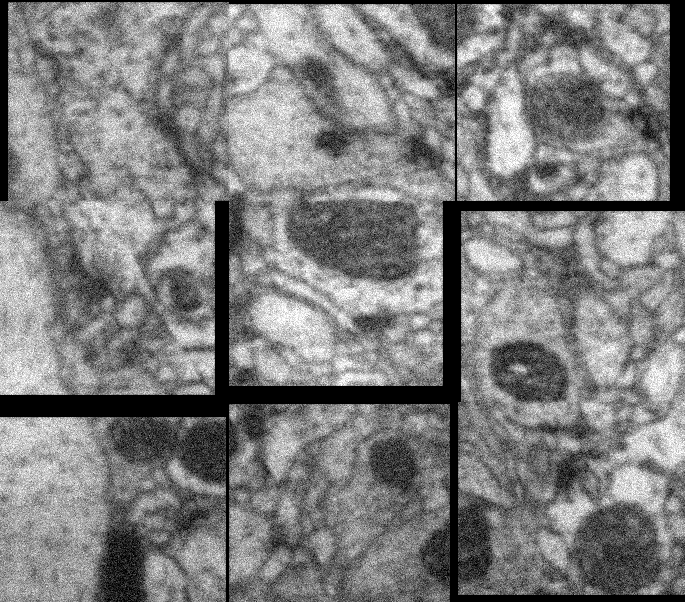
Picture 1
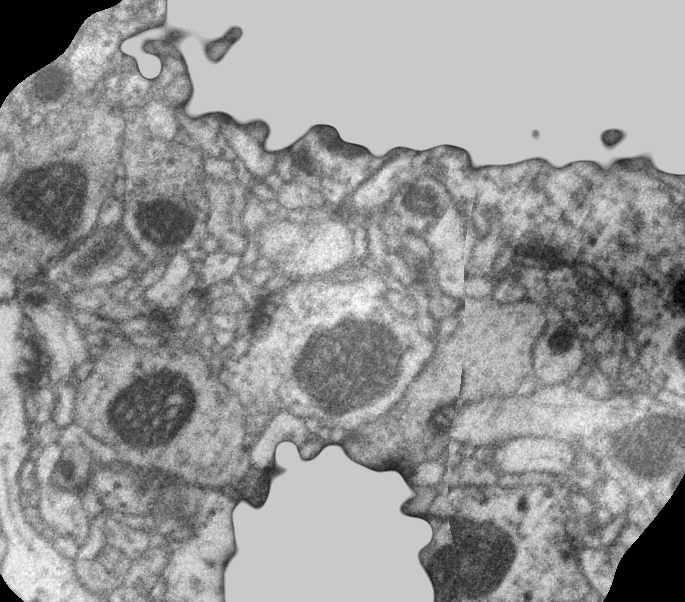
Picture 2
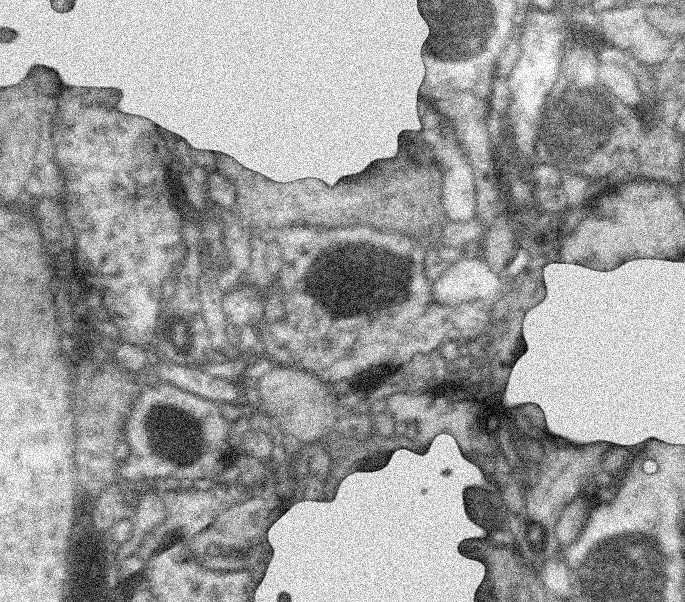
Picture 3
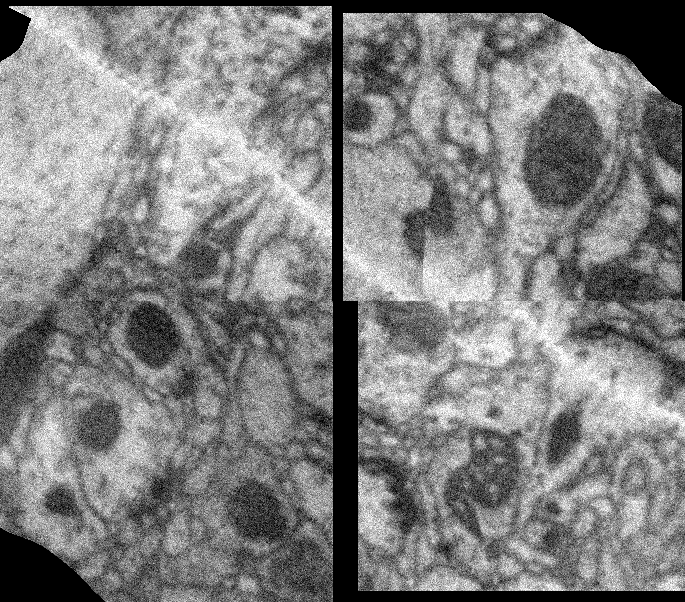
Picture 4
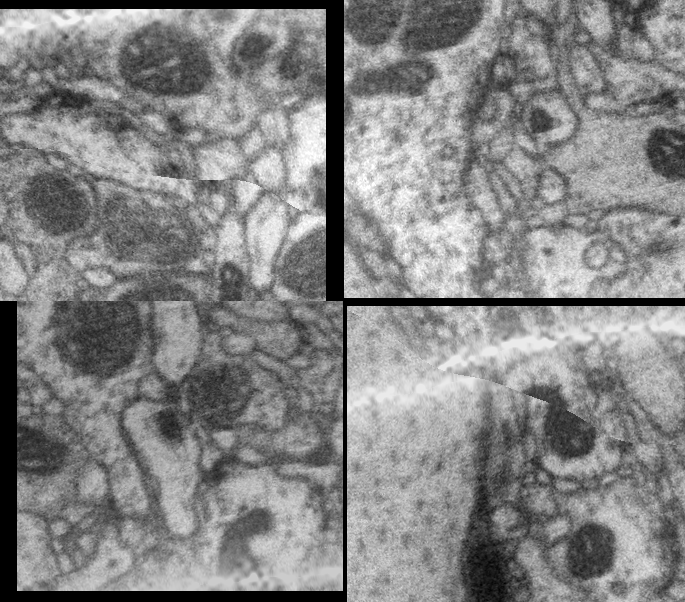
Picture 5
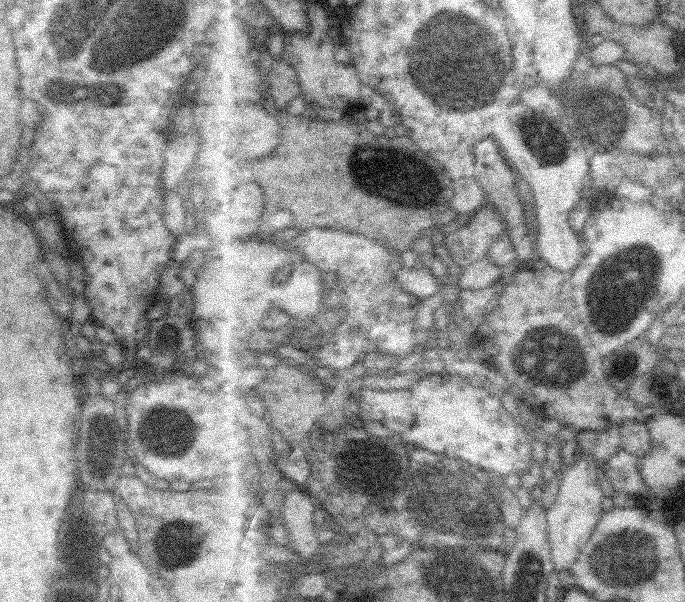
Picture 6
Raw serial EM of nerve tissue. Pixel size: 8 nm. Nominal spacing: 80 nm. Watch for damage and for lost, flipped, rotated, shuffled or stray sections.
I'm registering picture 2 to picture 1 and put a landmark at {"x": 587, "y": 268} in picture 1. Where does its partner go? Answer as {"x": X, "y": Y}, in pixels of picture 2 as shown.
{"x": 210, "y": 518}

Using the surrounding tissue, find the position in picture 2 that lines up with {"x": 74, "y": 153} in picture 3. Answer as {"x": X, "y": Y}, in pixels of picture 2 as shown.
{"x": 629, "y": 181}

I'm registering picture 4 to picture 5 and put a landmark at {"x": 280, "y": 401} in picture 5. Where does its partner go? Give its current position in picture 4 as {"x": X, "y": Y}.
{"x": 679, "y": 314}

